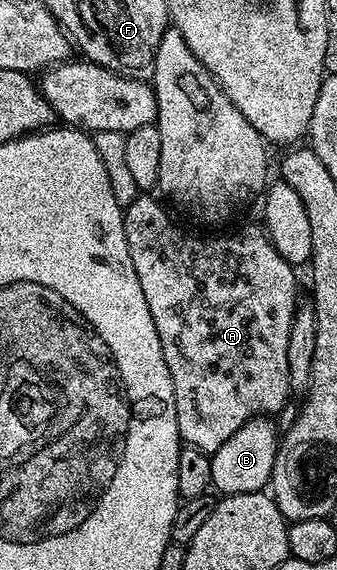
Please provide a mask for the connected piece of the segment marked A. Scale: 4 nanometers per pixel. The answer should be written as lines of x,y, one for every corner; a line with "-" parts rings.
137,195
130,205
124,206
125,234
127,247
131,255
131,263
135,263
135,275
139,275
139,287
143,287
143,295
147,299
147,307
151,307
151,319
155,319
155,331
159,331
159,343
163,347
163,359
167,359
167,371
171,371
171,383
175,391
175,415
179,423
179,435
185,445
195,447
199,451
212,454
243,423
252,417
274,415
285,405
285,400
291,397
289,380
287,379
287,339
291,336
291,323
295,319
295,311
299,304
297,297
297,277
294,266
279,255
277,246
268,236
261,233
229,233
226,237
196,237
185,229
180,229
169,218
169,213
156,201
153,195

